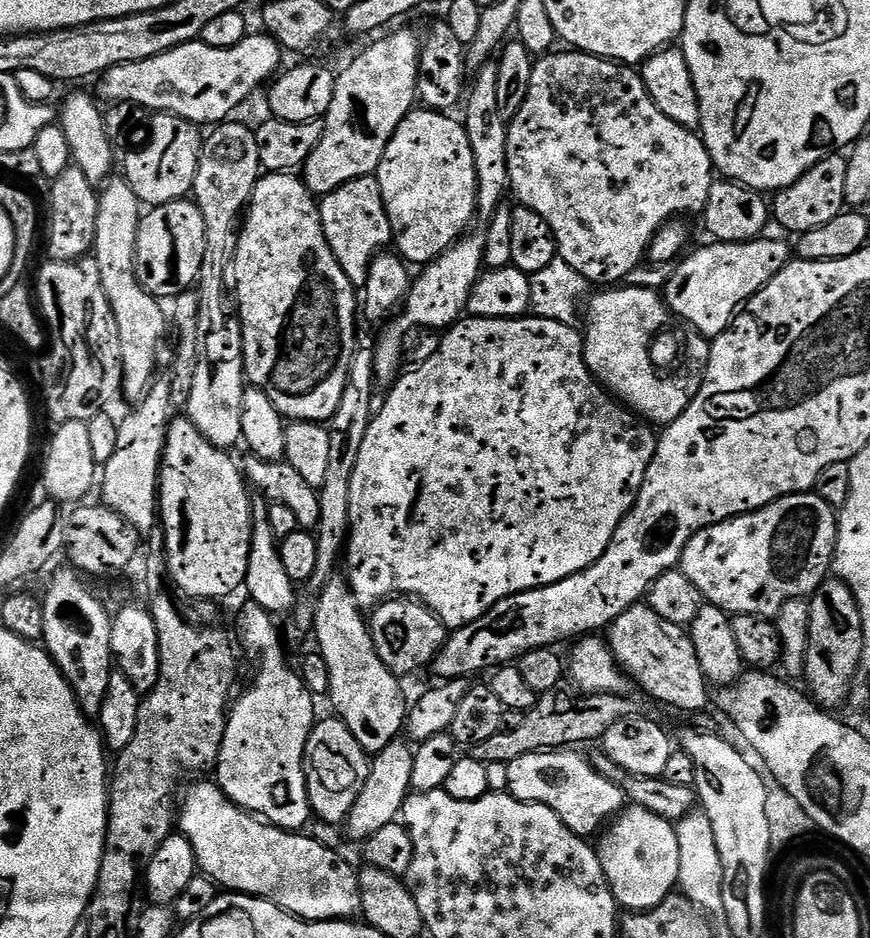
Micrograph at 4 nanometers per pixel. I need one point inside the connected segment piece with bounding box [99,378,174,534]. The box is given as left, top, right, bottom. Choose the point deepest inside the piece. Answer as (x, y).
(131, 479)

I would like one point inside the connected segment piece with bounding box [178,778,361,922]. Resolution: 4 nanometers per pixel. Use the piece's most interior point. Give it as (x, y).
(238, 851)

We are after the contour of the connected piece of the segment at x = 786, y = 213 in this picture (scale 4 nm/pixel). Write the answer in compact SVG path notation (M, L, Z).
M833 154L822 158L798 182L780 189L770 200L770 216L776 220L788 232L799 234L818 230L818 226L826 226L833 218L838 218L840 212L845 211L846 205L846 166L848 165L847 155Z

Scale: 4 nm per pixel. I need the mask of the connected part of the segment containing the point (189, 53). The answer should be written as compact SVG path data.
M249 34L238 46L219 48L203 42L183 44L174 50L166 50L166 54L158 54L154 58L146 58L142 62L114 66L105 72L99 81L100 92L108 102L117 104L138 104L152 114L181 116L197 126L215 126L227 121L228 116L255 88L263 89L281 71L280 55L282 49L273 36L267 34Z

